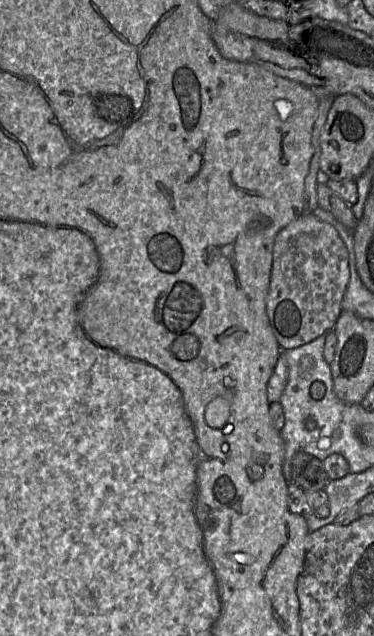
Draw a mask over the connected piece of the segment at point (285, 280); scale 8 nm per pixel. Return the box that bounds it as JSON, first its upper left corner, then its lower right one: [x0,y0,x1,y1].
[266,214,350,350]

